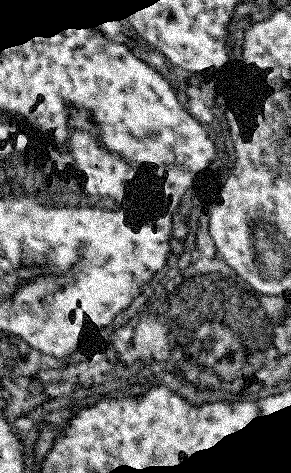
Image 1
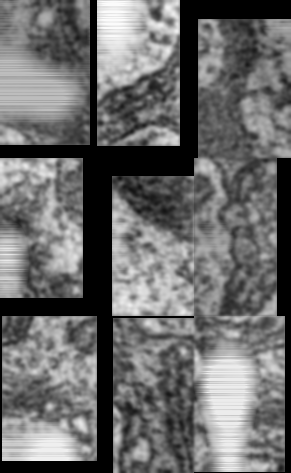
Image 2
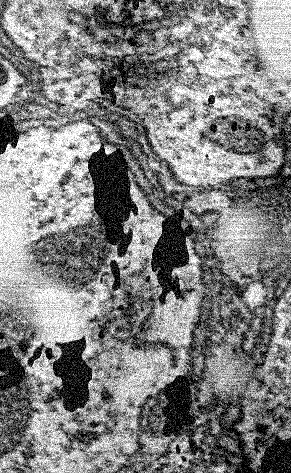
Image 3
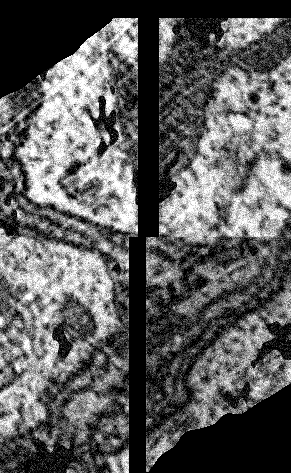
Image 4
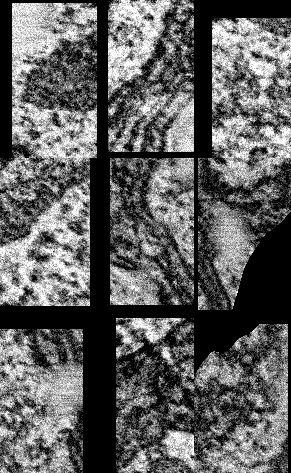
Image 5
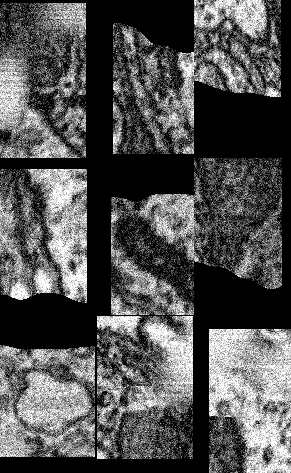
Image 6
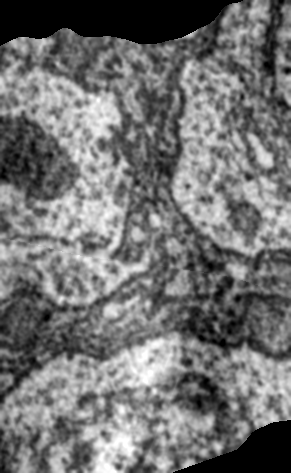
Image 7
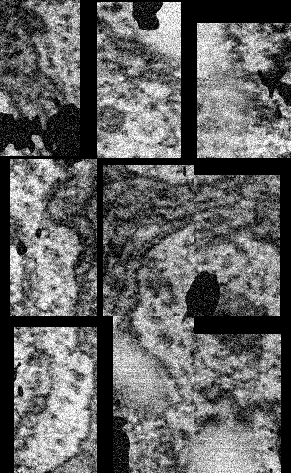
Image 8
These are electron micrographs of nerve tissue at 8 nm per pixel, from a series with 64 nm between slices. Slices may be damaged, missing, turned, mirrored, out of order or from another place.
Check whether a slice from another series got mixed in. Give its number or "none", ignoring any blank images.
6

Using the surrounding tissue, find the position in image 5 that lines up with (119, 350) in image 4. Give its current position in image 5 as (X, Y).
(158, 392)

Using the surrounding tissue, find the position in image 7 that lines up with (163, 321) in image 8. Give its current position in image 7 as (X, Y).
(85, 268)

